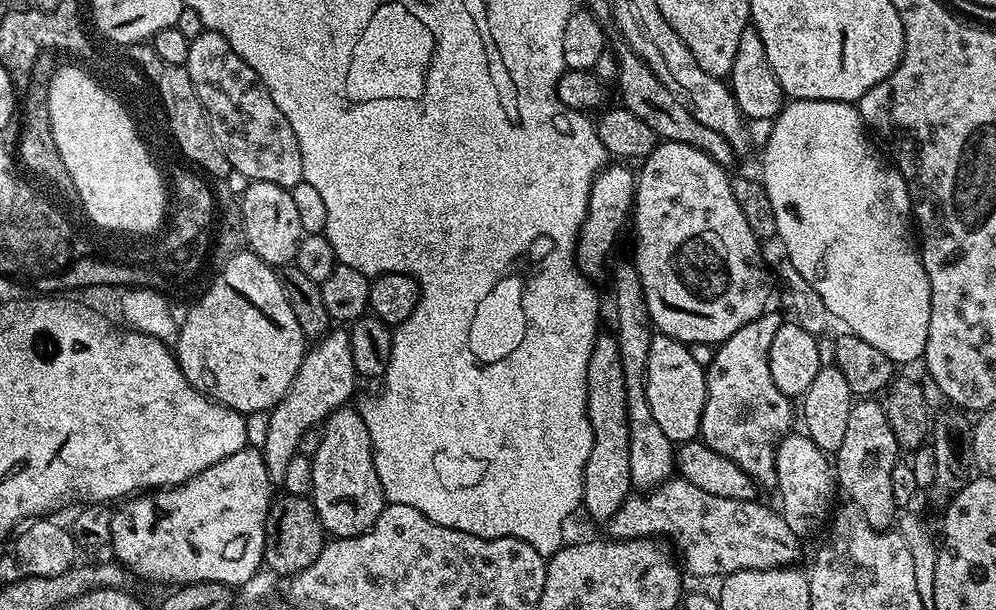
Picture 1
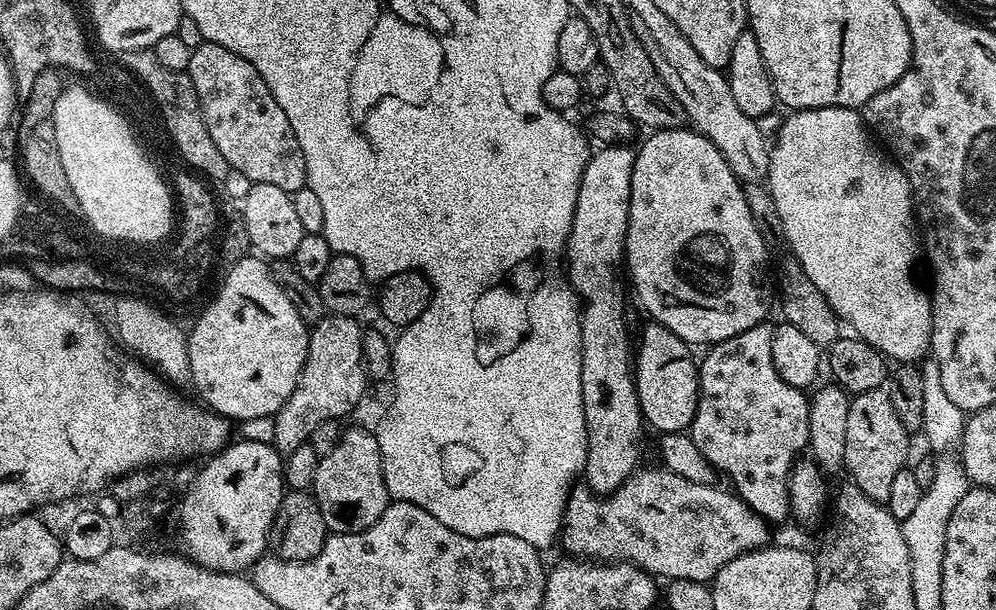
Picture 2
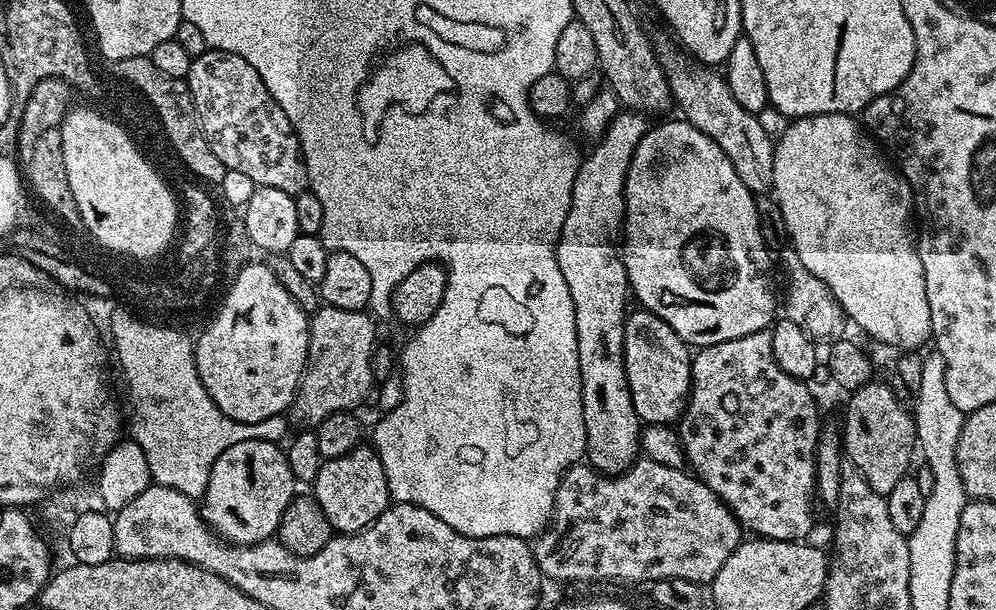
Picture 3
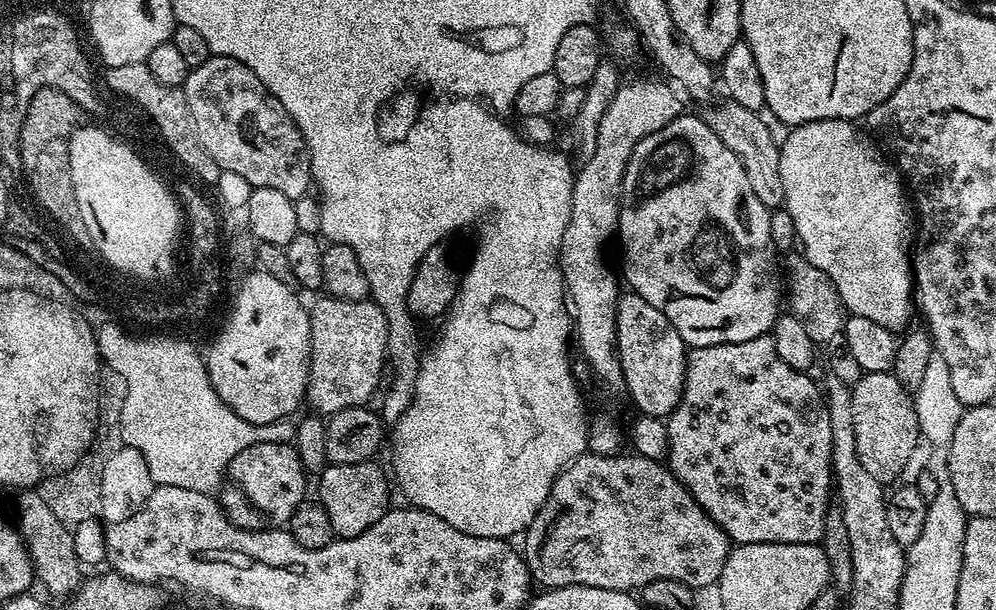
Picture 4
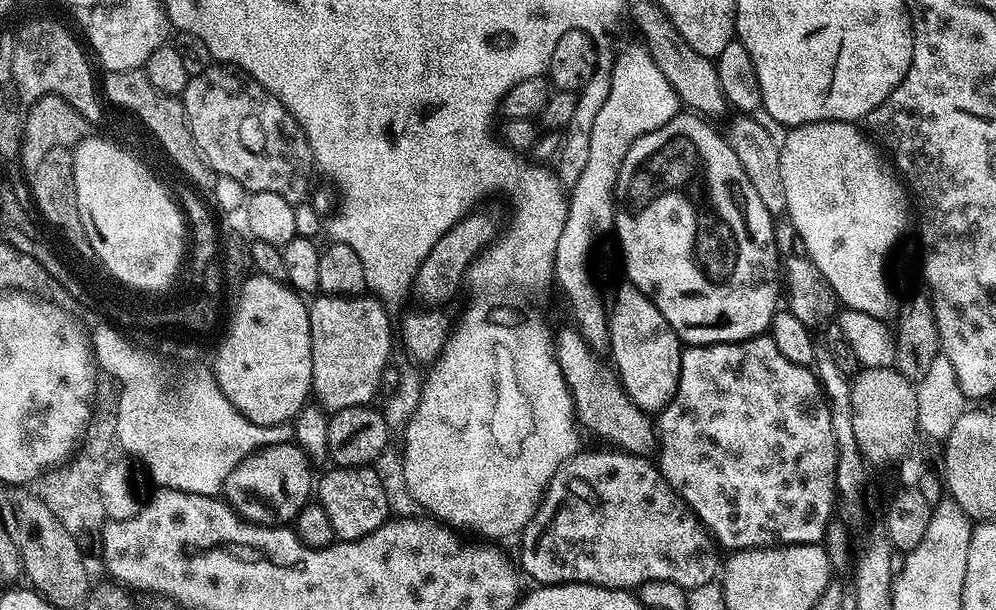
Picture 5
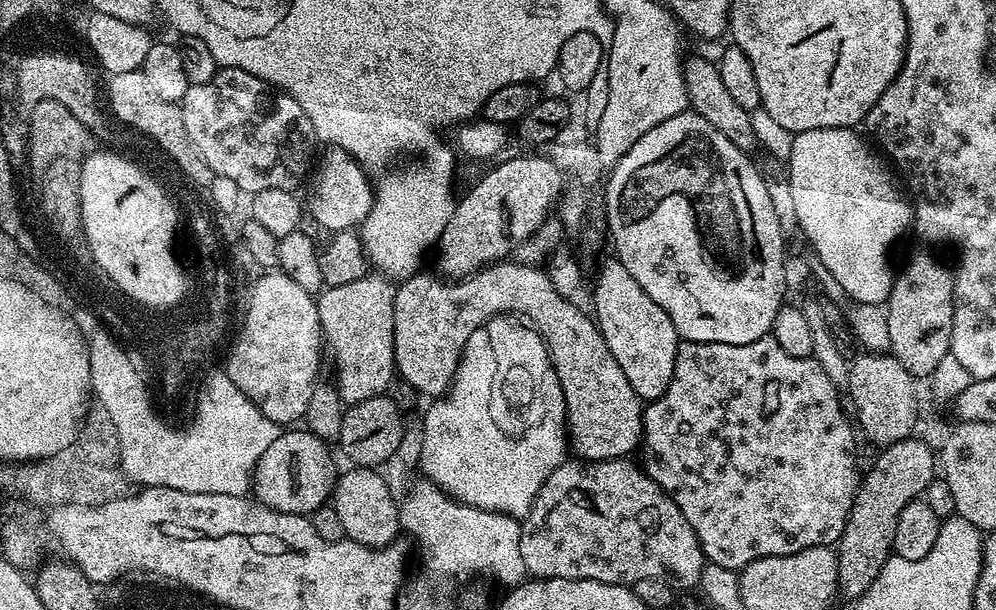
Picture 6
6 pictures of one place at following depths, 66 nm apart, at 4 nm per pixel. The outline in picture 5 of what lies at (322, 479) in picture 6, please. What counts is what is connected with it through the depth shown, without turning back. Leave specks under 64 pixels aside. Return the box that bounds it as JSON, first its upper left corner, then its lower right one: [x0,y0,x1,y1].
[226,442,314,526]

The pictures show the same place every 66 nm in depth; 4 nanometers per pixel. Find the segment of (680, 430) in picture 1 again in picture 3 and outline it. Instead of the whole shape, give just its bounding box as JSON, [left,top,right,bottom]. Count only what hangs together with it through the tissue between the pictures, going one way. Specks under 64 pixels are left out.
[624,310,692,425]

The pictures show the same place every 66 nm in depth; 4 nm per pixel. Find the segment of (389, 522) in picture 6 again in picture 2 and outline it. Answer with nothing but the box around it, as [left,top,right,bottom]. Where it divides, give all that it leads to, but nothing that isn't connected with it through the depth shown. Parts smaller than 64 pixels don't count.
[310,427,390,533]

